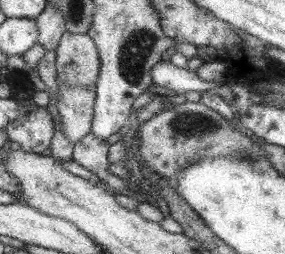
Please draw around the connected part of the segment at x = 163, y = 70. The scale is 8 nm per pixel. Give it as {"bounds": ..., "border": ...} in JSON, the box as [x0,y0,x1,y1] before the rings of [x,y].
{"bounds":[151,60,220,94],"border":[[[161,60],[153,69],[151,69],[152,83],[157,84],[157,86],[163,86],[167,90],[173,90],[175,94],[185,94],[185,92],[216,92],[212,88],[216,88],[220,82],[202,80],[197,76],[196,72],[191,72],[191,70],[185,68],[177,68],[171,62],[164,62]]]}

